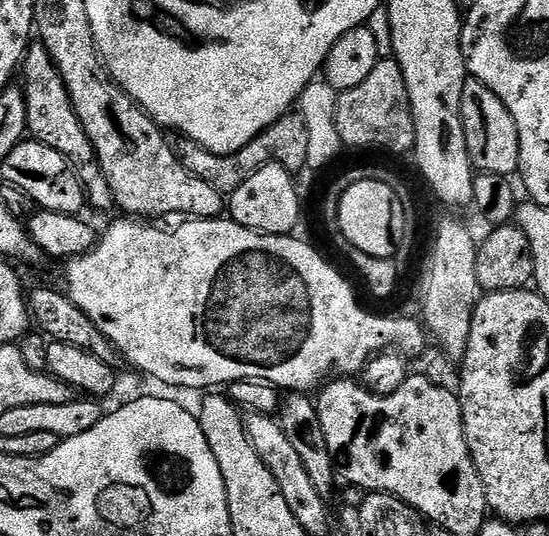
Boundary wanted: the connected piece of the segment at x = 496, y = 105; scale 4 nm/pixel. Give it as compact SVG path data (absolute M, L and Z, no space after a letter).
M468 77L461 92L461 120L465 132L465 144L471 157L471 165L478 173L496 174L511 178L519 169L519 137L517 124L509 116L509 108L485 84Z

